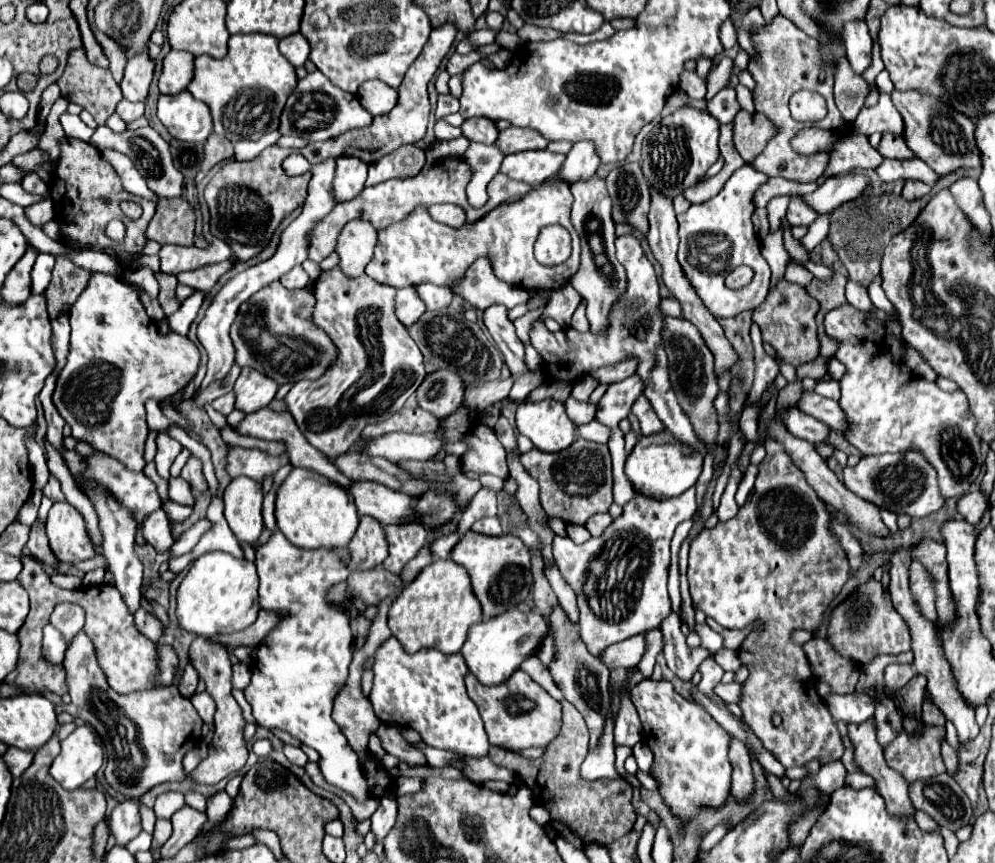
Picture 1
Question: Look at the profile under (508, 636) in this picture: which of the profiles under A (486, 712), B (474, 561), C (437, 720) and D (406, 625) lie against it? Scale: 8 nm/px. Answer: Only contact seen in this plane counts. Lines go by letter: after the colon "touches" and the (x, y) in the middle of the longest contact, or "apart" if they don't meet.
A: touches (493, 684)
B: touches (500, 614)
C: touches (464, 661)
D: touches (467, 633)

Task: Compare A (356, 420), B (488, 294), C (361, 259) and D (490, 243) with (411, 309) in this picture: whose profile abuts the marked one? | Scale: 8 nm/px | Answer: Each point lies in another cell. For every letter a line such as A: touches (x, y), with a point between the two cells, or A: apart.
A: touches (395, 312)
B: apart
C: apart
D: touches (405, 286)

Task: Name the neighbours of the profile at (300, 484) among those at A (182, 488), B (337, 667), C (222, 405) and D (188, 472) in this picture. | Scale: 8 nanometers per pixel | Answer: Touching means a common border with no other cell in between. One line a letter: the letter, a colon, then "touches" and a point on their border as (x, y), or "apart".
A: apart
B: touches (304, 547)
C: apart
D: apart

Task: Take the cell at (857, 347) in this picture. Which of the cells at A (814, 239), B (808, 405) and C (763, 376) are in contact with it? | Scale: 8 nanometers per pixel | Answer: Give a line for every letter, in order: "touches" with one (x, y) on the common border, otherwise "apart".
A: apart
B: touches (845, 417)
C: apart

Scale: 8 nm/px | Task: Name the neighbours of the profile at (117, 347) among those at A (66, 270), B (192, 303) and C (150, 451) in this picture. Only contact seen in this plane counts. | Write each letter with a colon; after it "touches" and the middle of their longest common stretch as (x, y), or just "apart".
A: touches (80, 293)
B: touches (178, 334)
C: touches (144, 447)

